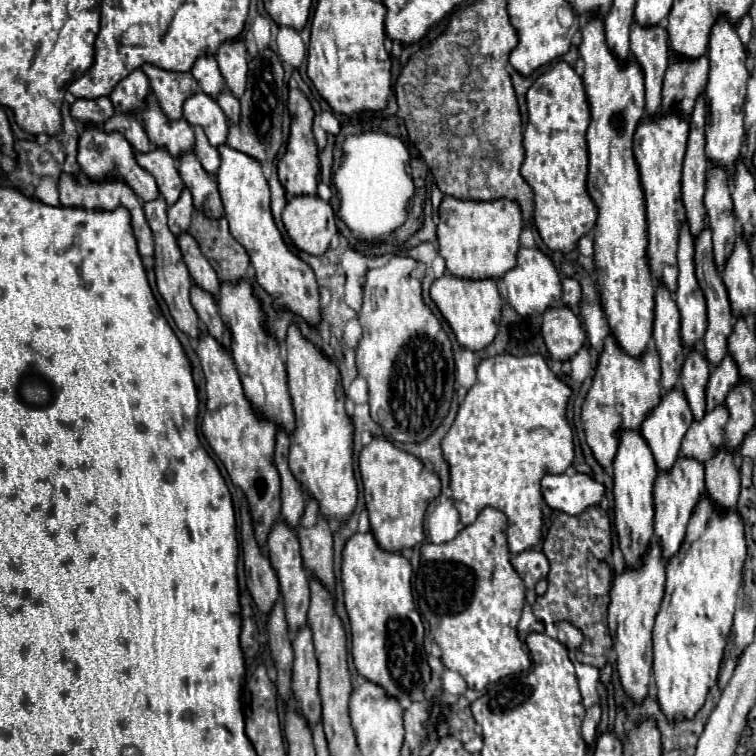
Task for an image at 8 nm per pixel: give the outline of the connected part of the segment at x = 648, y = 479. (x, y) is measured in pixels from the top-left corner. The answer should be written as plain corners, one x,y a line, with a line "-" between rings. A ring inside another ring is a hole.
623,430
619,436
619,448
613,460
613,480
615,480
615,530
619,536
619,548
623,550
625,562
629,566
639,566
651,536
653,536
653,482
657,476
657,464
653,452
637,430

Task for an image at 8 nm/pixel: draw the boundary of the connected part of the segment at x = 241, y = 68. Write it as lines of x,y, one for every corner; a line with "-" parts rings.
243,40
223,42
215,54
227,88
241,98
247,80
247,48

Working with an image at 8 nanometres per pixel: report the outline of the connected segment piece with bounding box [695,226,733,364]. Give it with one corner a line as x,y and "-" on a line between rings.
705,226
695,236
695,272
697,272
697,280
699,280
703,294
705,294
705,300
707,300
707,332
705,332
705,340
703,340
705,356
709,358
711,364
717,364
727,354
727,336
729,336
729,330
733,328
733,312
731,312
727,288
725,288
721,274
717,270
717,264
713,260
713,244
711,244
709,226

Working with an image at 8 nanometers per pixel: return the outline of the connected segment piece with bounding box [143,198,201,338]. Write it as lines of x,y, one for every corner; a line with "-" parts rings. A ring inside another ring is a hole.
155,198
151,202
145,202
143,204
143,210
145,210
145,216
147,216
147,222
153,230
153,240
155,240
155,276
157,276
157,290
161,292
163,300
167,302
169,306
169,312
175,320
175,324
179,326
179,330
183,330
185,334
197,338
199,336
199,318
197,318
197,312
193,310
191,302
189,302
189,288
191,288
191,276
189,276
189,270
181,258
181,250
177,246
177,238
175,234
169,230
167,226
167,204
163,198

